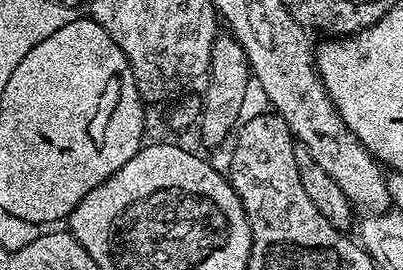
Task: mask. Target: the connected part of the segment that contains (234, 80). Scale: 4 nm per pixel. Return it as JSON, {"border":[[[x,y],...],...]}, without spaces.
{"border":[[[230,33],[216,35],[211,46],[211,60],[205,76],[207,88],[201,91],[202,114],[197,120],[197,130],[199,129],[199,135],[205,142],[219,143],[222,139],[232,138],[240,122],[239,110],[245,99],[247,82],[252,78],[245,49],[236,41],[235,36]]]}

